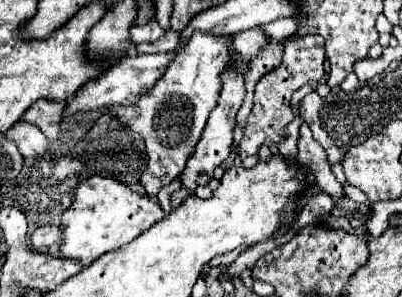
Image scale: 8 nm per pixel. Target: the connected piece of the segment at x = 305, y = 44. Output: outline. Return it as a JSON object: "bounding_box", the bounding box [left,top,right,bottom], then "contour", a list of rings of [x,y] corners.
{"bounding_box":[239,35,325,159],"contour":[[[319,35],[295,37],[287,43],[285,53],[283,53],[283,63],[277,69],[273,69],[271,73],[267,73],[255,87],[255,105],[249,113],[247,125],[243,129],[243,139],[239,143],[239,157],[241,159],[245,159],[247,155],[257,155],[261,145],[281,141],[285,125],[295,117],[291,111],[291,105],[289,105],[291,95],[299,87],[309,83],[311,79],[319,81],[325,75],[323,59],[325,59],[325,51],[323,51],[323,39]]]}

